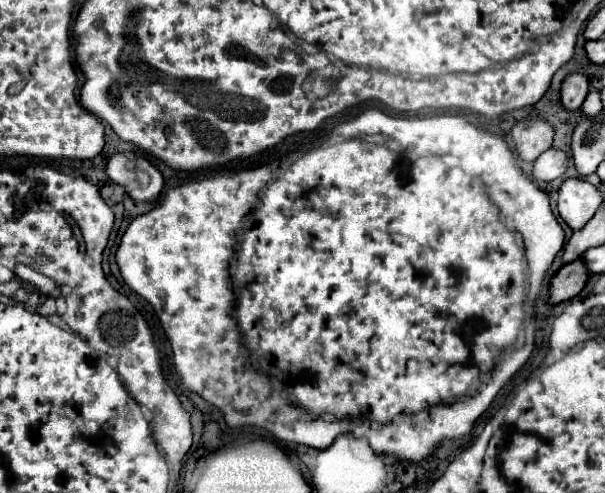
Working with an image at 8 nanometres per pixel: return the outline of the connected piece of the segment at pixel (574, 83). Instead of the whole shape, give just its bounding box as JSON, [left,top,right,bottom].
[562,74,588,110]

